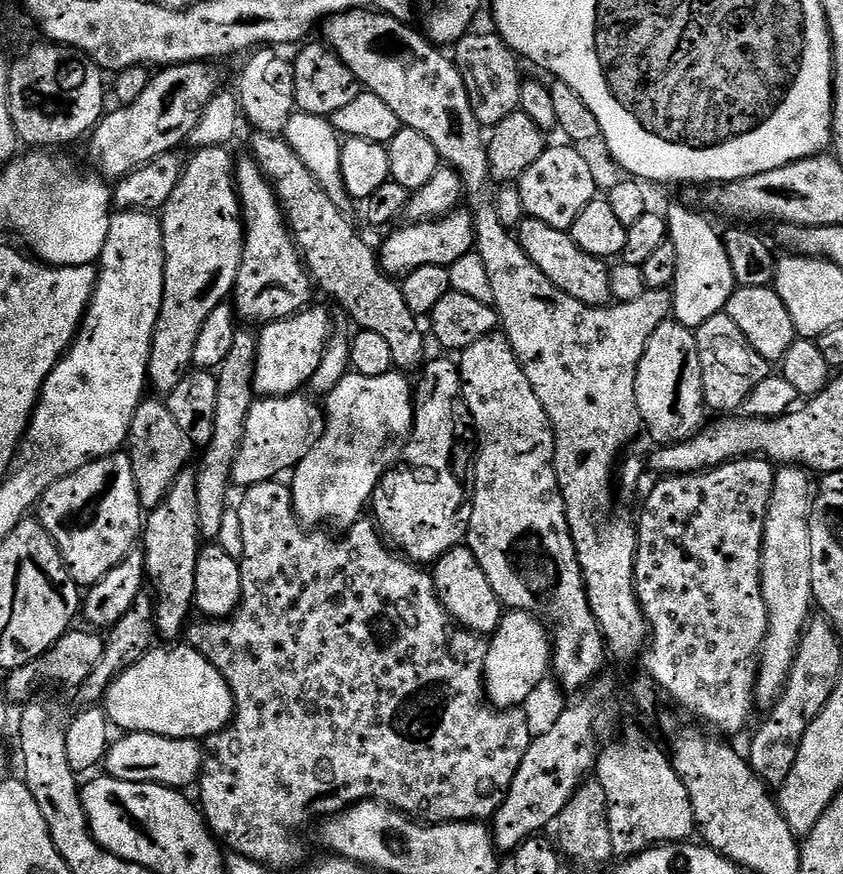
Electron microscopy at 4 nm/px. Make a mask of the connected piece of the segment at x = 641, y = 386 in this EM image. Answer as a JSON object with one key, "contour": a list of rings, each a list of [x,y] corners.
{"contour":[[[669,318],[650,334],[650,342],[642,354],[642,362],[638,366],[636,375],[636,401],[640,411],[643,431],[653,440],[653,445],[680,444],[684,440],[691,440],[697,432],[701,431],[706,413],[704,403],[704,375],[702,374],[702,362],[698,354],[698,342],[693,329]]]}

